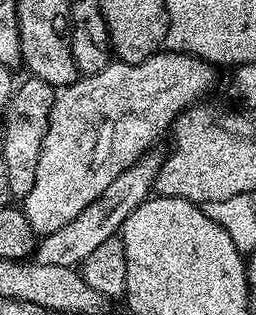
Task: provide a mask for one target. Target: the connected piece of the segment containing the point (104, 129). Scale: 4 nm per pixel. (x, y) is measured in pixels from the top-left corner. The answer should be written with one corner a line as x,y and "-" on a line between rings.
160,51
141,63
125,63
115,59
101,71
80,76
79,80
66,85
55,94
55,102
47,120
47,134
43,140
41,159
37,163
37,180
33,191
22,198
23,214
29,219
37,235
52,233
65,223
77,219
93,199
121,175
129,166
135,164
159,136
166,134
190,105
196,104
215,85
216,66
188,53

